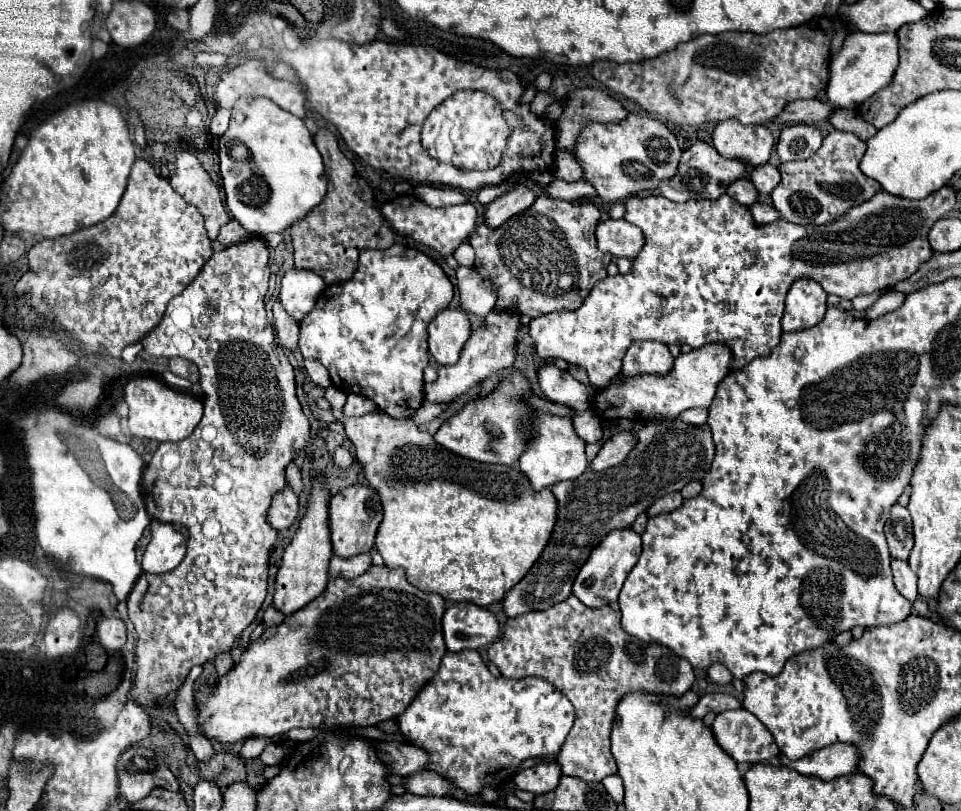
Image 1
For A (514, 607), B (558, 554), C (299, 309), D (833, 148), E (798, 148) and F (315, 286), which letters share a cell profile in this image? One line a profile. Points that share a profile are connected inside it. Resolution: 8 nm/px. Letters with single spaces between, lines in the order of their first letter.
A B
C F
D
E

